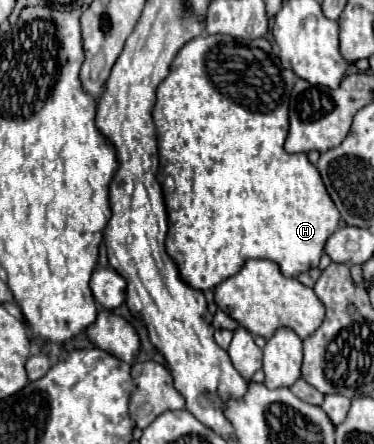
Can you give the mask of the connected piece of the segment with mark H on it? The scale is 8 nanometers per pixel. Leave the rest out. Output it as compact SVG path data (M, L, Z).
M198 36L182 46L182 50L176 54L170 66L170 74L160 82L156 90L156 104L152 108L152 120L156 126L158 152L160 152L158 182L164 192L168 222L170 222L168 236L166 236L166 252L176 262L180 278L196 290L204 292L204 290L216 288L222 280L238 274L248 258L262 258L262 260L276 262L280 266L280 272L286 278L296 278L298 274L318 266L328 236L338 228L340 214L334 202L330 200L318 170L308 162L306 154L288 154L284 150L284 140L288 134L288 98L294 86L294 80L296 80L294 72L280 66L278 56L274 54L272 44L266 38L238 40L230 36Z

